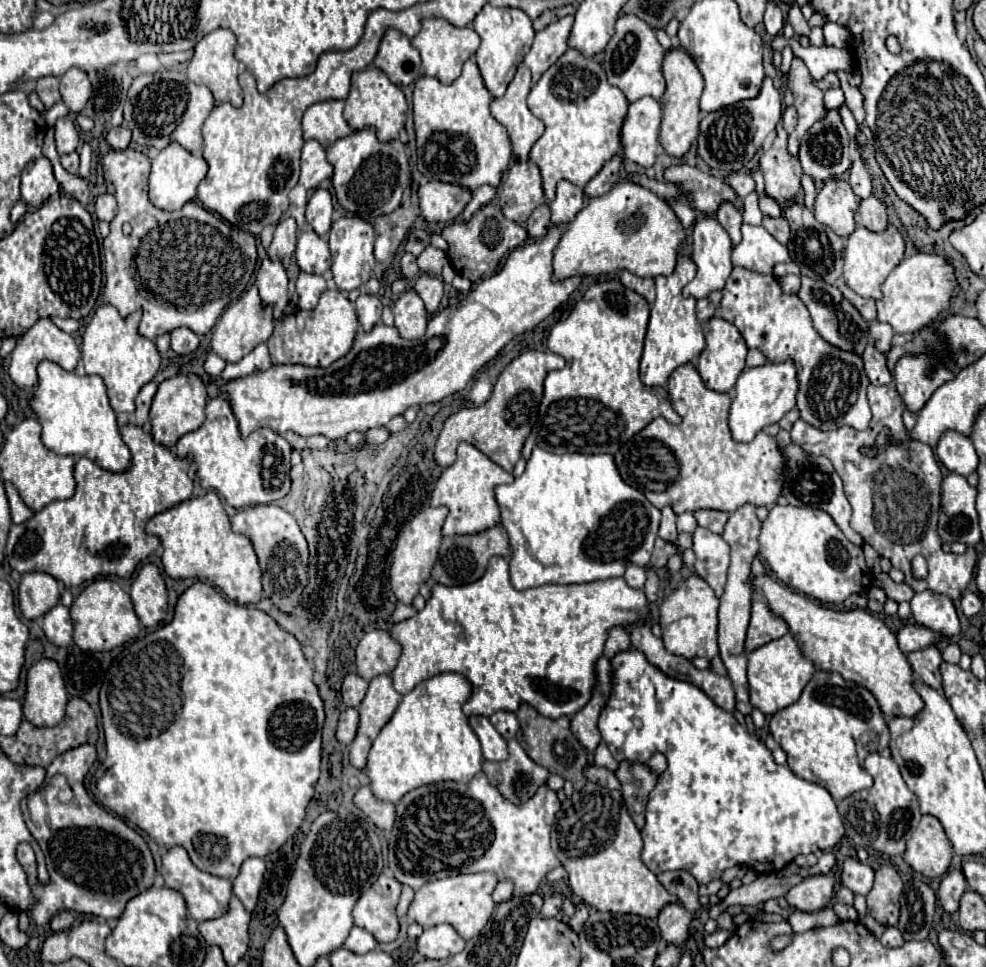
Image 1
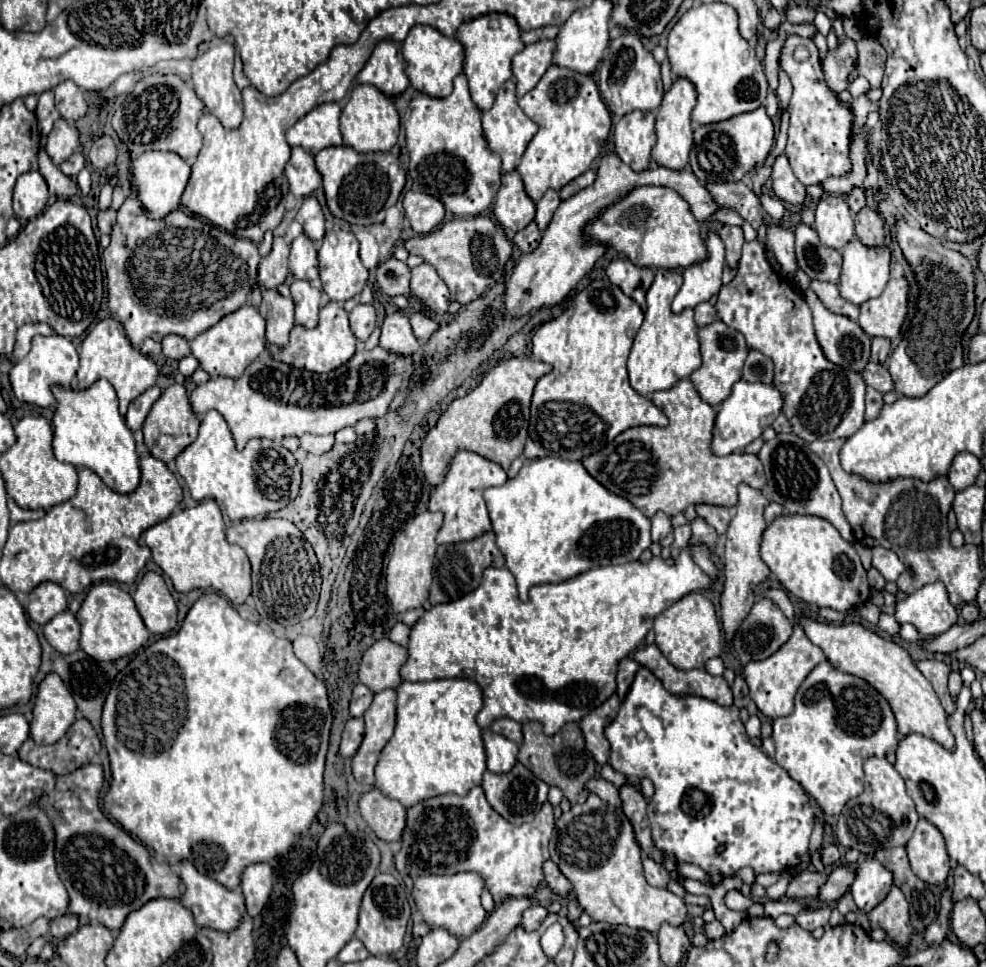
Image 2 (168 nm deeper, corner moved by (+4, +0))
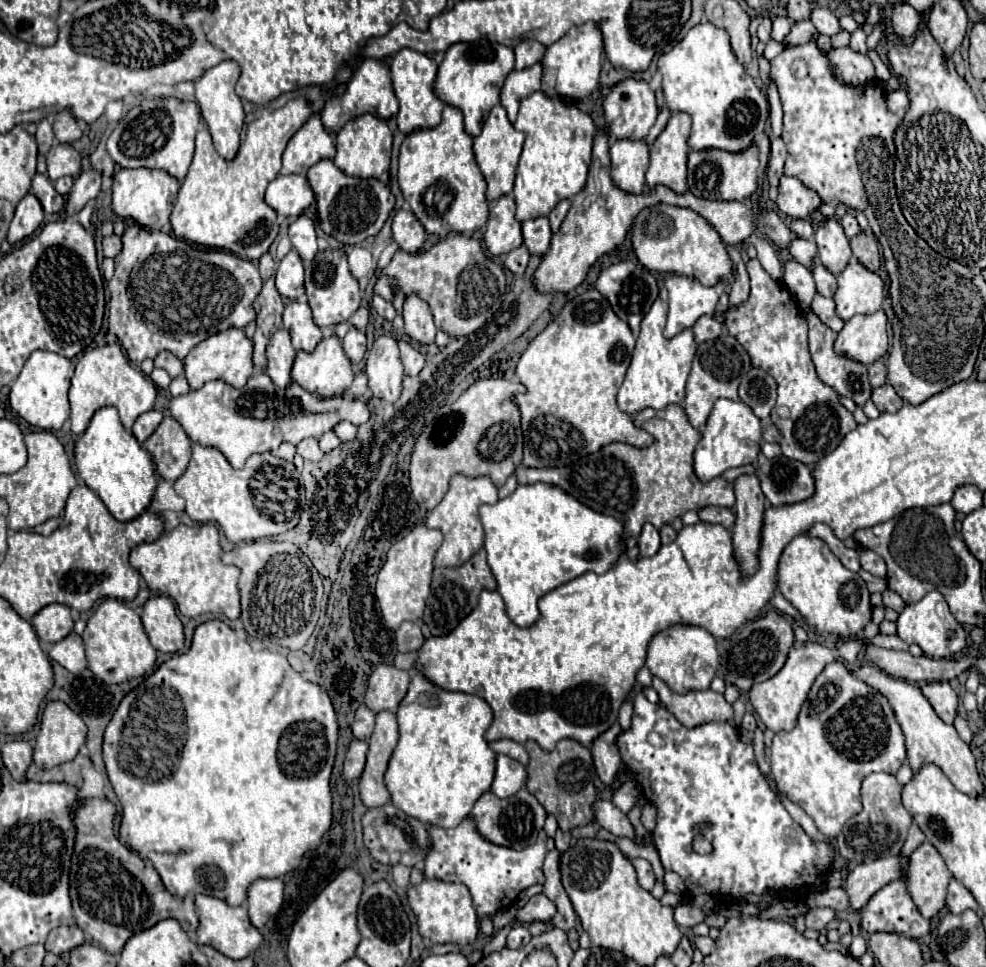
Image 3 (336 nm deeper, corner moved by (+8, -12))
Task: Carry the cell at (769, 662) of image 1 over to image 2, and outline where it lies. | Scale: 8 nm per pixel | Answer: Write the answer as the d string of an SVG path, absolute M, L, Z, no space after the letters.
M795 624L791 638L787 640L787 644L781 646L779 652L775 652L773 656L769 656L767 660L761 662L751 662L747 664L745 670L745 682L751 690L751 698L757 704L757 708L769 716L769 718L781 718L781 716L789 716L793 712L793 698L797 688L803 684L803 680L807 678L807 674L825 660L825 654L819 646L815 646L803 632L803 628L799 624Z

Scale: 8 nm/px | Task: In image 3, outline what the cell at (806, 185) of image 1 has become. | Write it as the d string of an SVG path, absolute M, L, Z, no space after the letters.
M795 238L795 240L791 240L791 244L789 244L789 252L791 252L791 256L793 256L799 264L811 268L811 264L813 264L813 260L815 260L815 256L817 256L817 246L815 246L815 242L811 242L811 240Z

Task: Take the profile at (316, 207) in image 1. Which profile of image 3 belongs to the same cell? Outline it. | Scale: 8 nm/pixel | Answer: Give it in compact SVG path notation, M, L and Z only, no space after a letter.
M303 214L289 226L289 238L293 242L293 248L299 252L299 256L309 262L317 254L317 236L313 222Z

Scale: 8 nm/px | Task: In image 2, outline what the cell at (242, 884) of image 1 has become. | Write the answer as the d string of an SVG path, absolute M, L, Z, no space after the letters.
M265 862L261 864L251 864L243 870L241 876L241 890L245 896L245 906L247 906L247 914L251 918L255 918L261 908L265 906L265 902L271 896L273 890L273 868Z

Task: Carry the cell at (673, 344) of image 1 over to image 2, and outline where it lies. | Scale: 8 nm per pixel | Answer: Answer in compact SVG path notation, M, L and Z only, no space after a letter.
M659 268L653 286L647 292L647 310L645 320L635 336L629 362L627 362L627 374L633 390L641 396L649 396L657 390L669 390L679 380L689 378L691 372L695 372L701 364L699 354L699 340L697 340L697 324L693 322L693 310L687 308L681 314L671 312L671 300L675 298L675 292L679 292L679 284L683 284L683 278L677 270L665 270Z

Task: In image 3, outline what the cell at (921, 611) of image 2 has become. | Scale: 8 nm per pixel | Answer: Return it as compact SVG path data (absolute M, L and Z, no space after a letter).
M929 592L923 600L905 606L905 610L897 618L897 636L907 644L919 644L921 650L929 658L951 658L963 652L967 646L967 632L963 626L951 616L947 602L943 600L941 592Z

